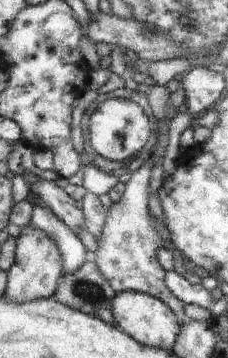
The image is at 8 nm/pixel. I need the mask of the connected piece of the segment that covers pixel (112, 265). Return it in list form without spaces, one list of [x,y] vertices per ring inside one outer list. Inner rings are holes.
[[[149,160],[143,163],[135,171],[131,171],[129,179],[124,183],[124,189],[121,198],[112,203],[107,216],[107,224],[103,228],[101,238],[98,238],[98,249],[90,258],[97,264],[99,272],[107,278],[109,284],[113,286],[115,294],[121,292],[141,292],[160,299],[176,315],[177,324],[184,323],[187,320],[183,314],[183,302],[175,298],[167,288],[163,278],[165,271],[155,258],[157,248],[161,247],[161,238],[157,230],[153,228],[151,218],[149,218],[149,209],[147,207],[147,183],[150,173]]]

